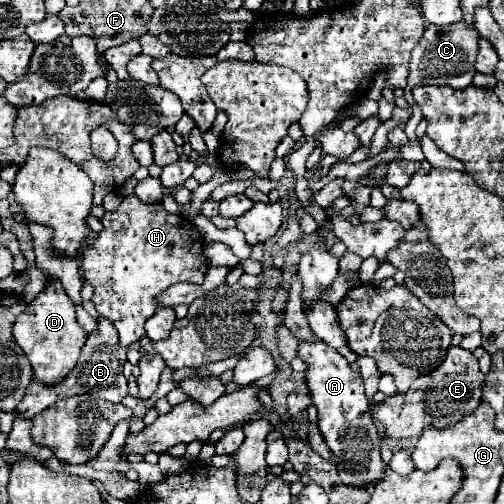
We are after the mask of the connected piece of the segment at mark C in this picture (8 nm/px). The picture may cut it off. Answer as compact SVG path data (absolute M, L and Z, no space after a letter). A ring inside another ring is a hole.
M464 20L450 24L450 26L434 26L430 24L412 50L410 68L408 68L408 86L410 92L416 86L452 86L452 88L466 88L472 82L476 72L476 56L478 56L478 30Z

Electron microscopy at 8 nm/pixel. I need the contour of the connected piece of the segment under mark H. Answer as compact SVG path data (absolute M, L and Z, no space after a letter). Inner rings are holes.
M126 196L116 212L106 212L102 218L104 230L90 240L90 246L82 254L84 282L94 288L92 302L98 314L106 314L120 332L120 342L124 346L138 342L146 336L144 322L156 312L156 294L166 290L176 282L202 284L208 272L208 260L204 256L202 238L194 224L182 214L168 214L162 204L144 204L136 196Z

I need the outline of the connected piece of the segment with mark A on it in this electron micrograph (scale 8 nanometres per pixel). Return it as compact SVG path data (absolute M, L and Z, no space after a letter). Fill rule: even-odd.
M300 342L298 356L308 364L306 370L306 386L310 388L312 402L318 408L318 428L324 436L330 452L334 454L334 464L340 470L358 474L362 482L356 482L356 488L370 488L370 484L376 484L382 480L384 472L388 470L388 464L380 456L380 442L378 428L372 420L370 404L364 394L362 378L352 372L348 360L338 354L338 350L326 346L324 342Z

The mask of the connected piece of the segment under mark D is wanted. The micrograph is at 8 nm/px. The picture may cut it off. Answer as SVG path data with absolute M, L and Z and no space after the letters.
M52 280L44 292L36 296L34 302L28 304L26 312L20 314L14 322L12 328L16 344L24 350L28 356L32 370L34 370L34 380L46 386L56 386L60 384L76 366L82 346L86 342L86 332L84 328L76 322L76 312L74 304L64 292L60 280Z

